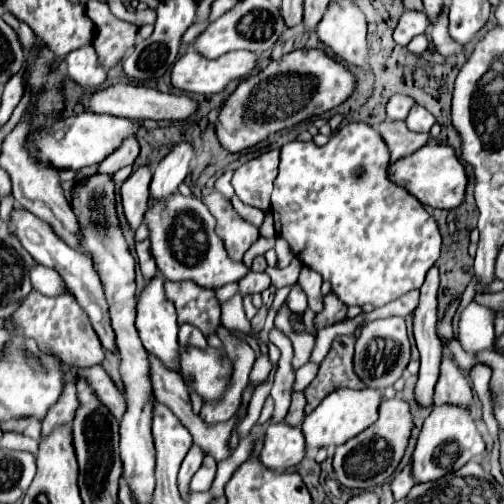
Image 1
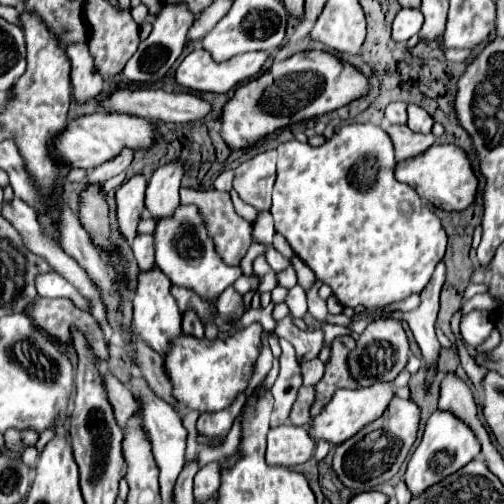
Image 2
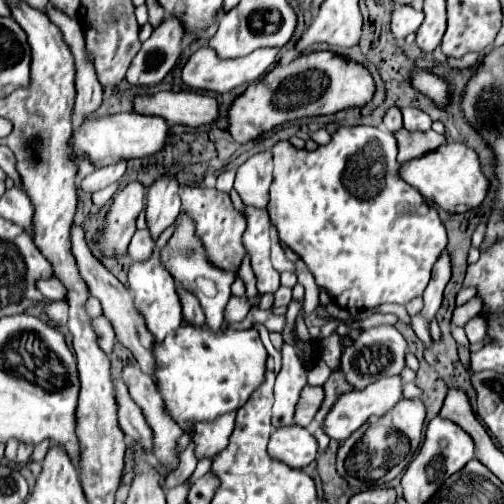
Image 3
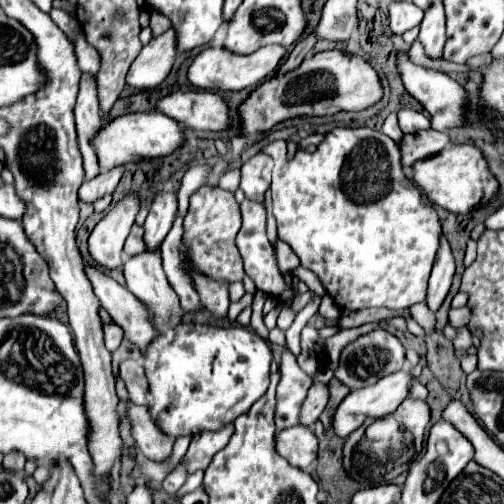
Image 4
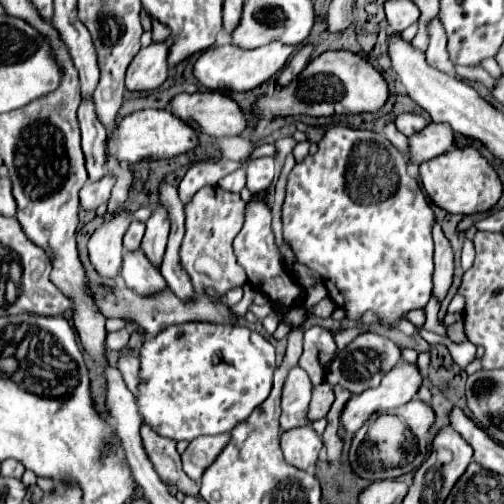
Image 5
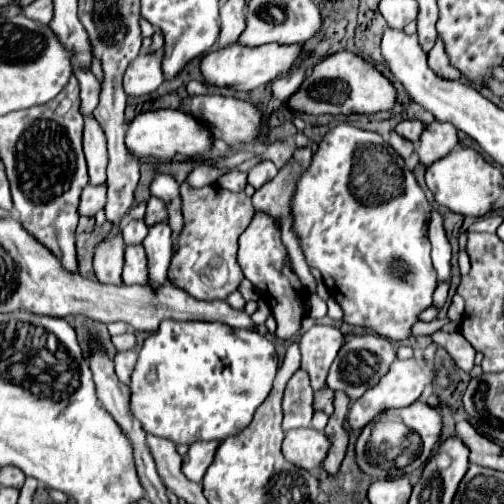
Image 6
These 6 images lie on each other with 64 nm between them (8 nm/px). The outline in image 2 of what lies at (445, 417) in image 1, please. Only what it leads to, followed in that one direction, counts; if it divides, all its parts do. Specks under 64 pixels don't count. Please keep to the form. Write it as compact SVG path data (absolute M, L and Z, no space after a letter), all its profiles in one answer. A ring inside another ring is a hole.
M436 410L426 422L422 440L408 462L404 480L412 494L422 492L424 488L440 482L444 476L450 476L452 472L466 466L470 460L474 460L478 456L478 452L480 452L480 442L476 438L476 434L470 430L470 426L466 422L462 422L458 416L454 416L452 412Z

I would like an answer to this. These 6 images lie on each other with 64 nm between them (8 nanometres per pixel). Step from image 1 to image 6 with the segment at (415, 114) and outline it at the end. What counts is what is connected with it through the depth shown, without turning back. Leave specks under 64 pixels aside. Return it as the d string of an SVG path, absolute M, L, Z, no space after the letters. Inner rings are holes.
M402 120L396 126L396 132L412 142L416 142L420 138L420 132L424 130L424 124L420 120Z

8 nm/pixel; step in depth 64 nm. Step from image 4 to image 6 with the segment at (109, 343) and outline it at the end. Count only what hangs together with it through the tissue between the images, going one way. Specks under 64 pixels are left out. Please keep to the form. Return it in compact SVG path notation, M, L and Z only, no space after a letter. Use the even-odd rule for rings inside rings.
M126 332L126 334L120 334L120 336L112 336L110 340L112 340L112 344L114 344L114 348L116 348L118 352L130 350L130 348L134 348L134 344L136 344L136 338L134 338L132 332Z

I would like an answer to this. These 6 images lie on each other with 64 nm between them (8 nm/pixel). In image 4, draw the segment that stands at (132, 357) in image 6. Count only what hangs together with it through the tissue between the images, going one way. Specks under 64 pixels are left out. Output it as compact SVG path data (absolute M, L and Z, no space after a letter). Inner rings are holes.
M126 360L120 364L120 378L126 384L128 396L134 404L148 406L148 378L144 374L144 368L136 360Z

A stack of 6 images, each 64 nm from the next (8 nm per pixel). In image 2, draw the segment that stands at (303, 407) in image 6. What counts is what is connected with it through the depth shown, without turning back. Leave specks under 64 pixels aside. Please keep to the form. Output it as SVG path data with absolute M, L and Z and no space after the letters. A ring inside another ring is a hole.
M280 340L280 374L276 384L272 386L272 396L274 396L274 412L270 418L270 426L282 426L288 424L288 416L292 410L292 404L296 400L296 392L302 386L302 376L300 376L300 364L296 362L294 348L288 340Z

